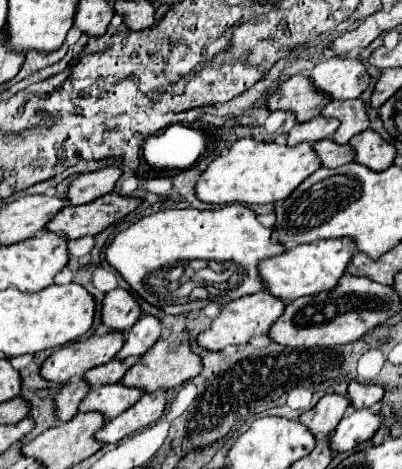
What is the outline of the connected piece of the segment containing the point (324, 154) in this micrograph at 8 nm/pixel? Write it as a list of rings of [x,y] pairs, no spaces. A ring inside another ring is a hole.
[[[323,139],[313,145],[315,145],[315,151],[317,151],[323,167],[341,167],[343,163],[355,161],[355,151],[353,151],[353,147],[349,147],[349,143],[339,145],[333,139]]]

